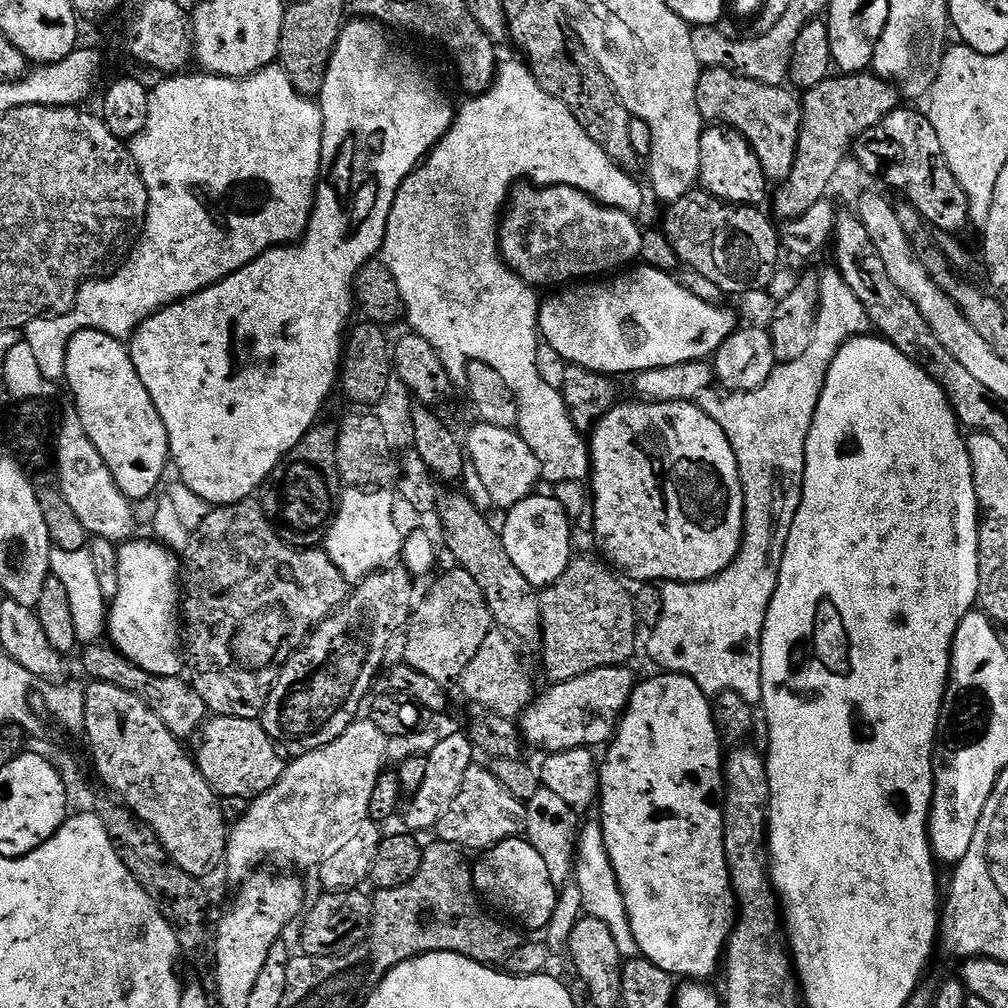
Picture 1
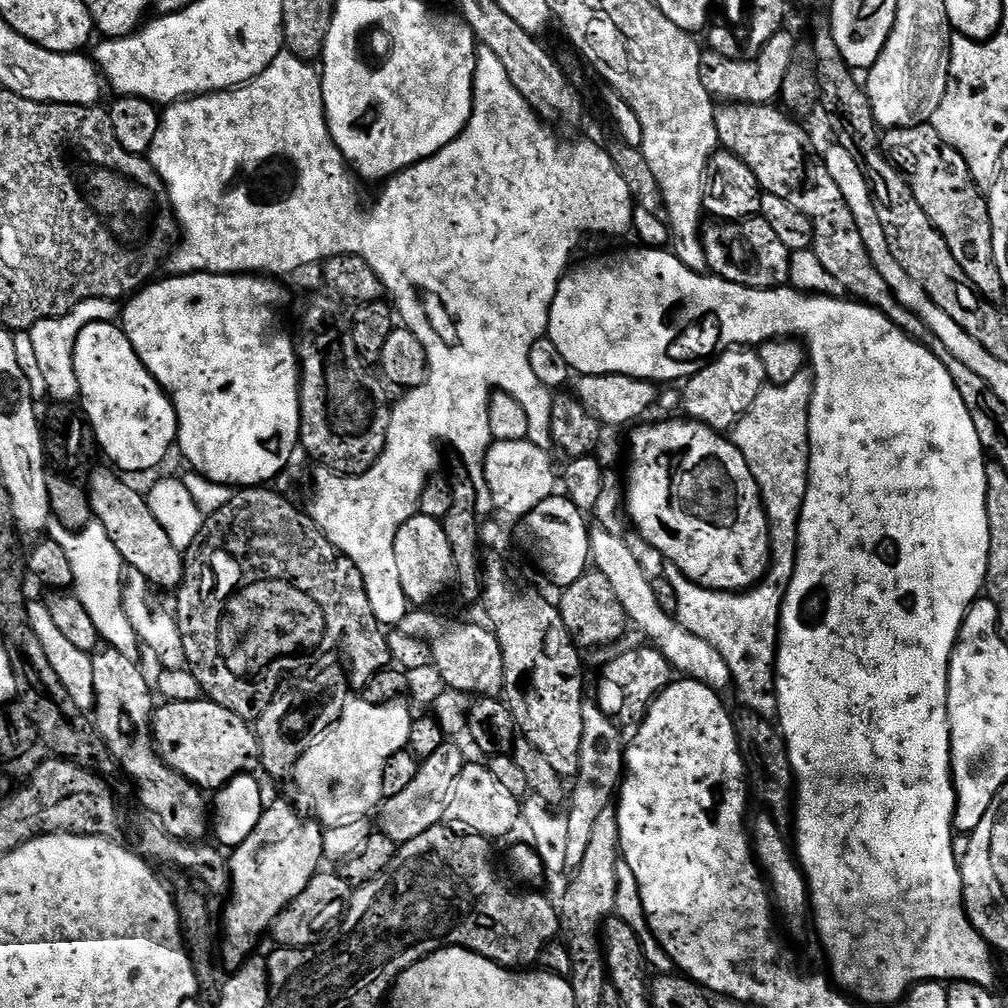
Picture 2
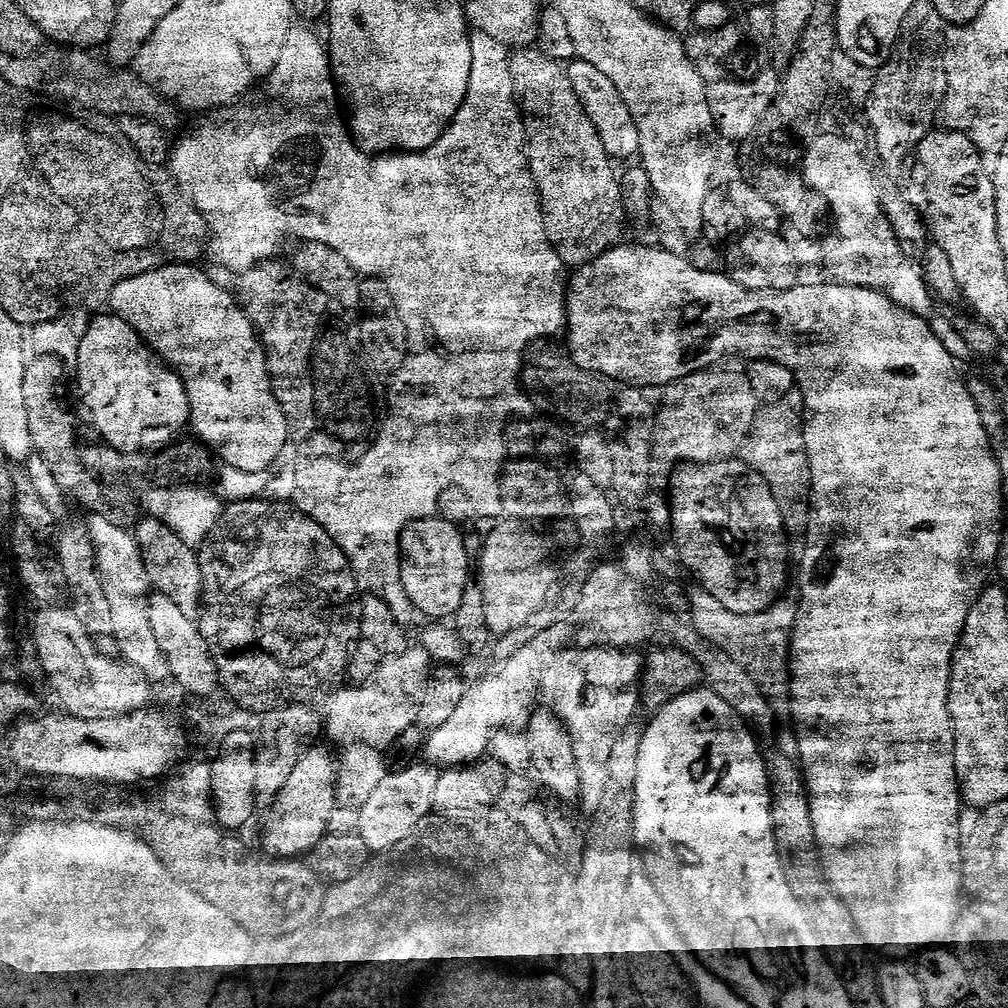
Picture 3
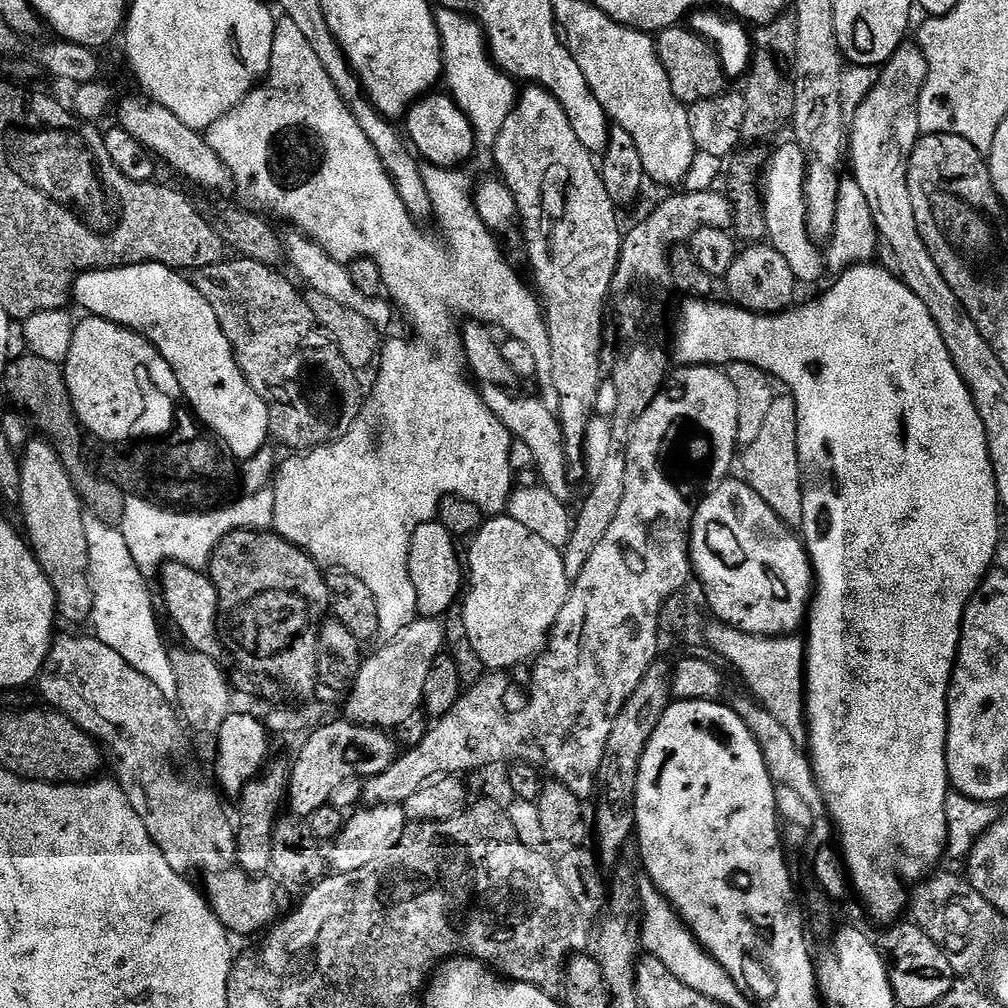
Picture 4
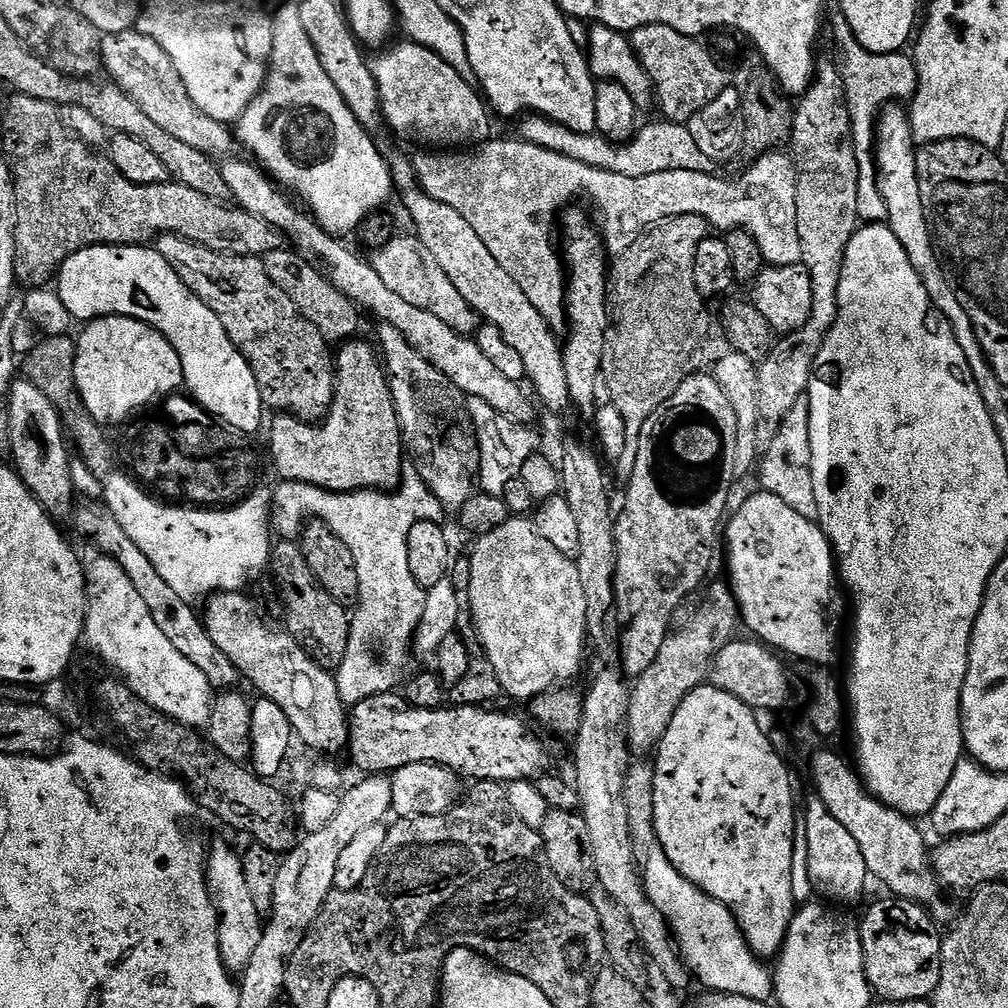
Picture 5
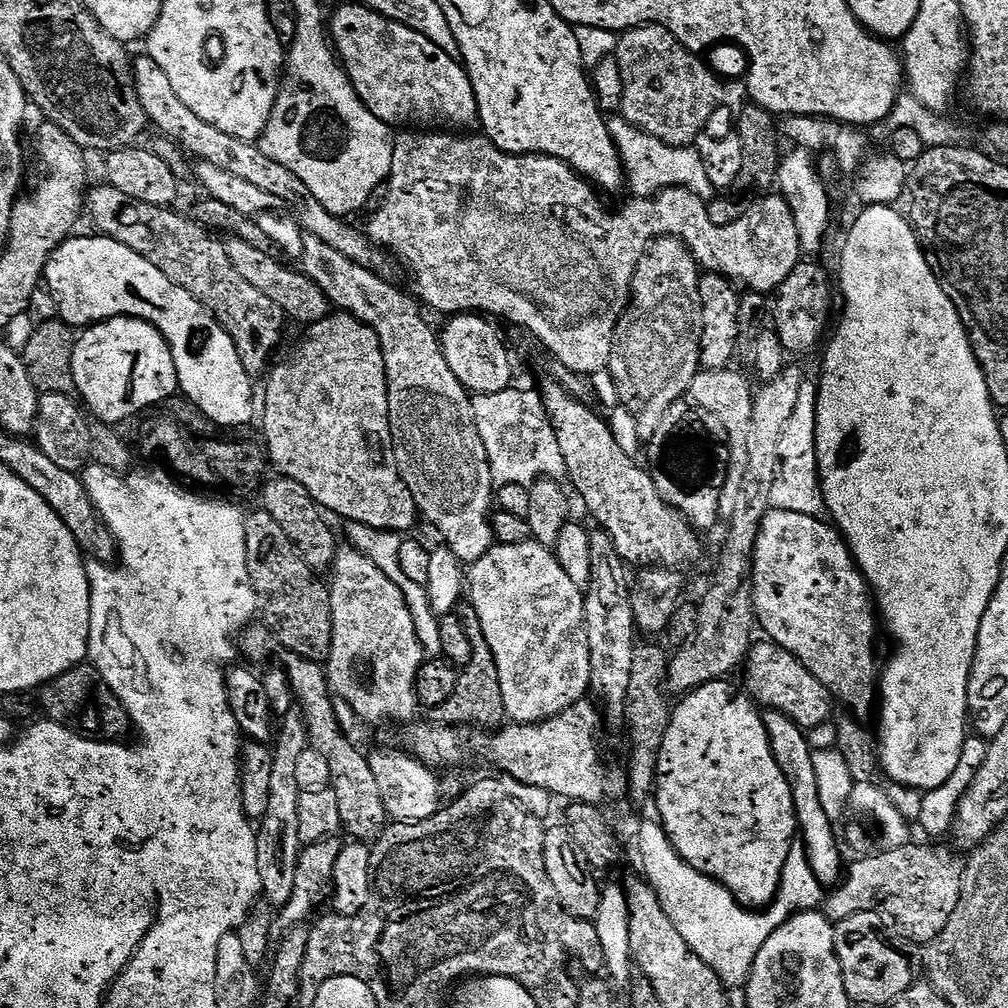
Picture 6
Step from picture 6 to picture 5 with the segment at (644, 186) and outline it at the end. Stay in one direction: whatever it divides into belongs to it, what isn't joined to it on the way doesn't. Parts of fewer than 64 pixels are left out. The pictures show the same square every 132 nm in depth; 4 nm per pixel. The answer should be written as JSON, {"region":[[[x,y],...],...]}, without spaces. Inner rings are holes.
{"region":[[[529,115],[523,121],[525,137],[535,143],[551,146],[558,154],[574,158],[586,166],[606,170],[614,174],[626,174],[626,178],[646,178],[646,174],[662,174],[666,170],[694,170],[695,172],[712,172],[714,162],[698,150],[690,130],[682,124],[659,122],[648,124],[639,129],[627,144],[613,144],[604,135],[590,132],[575,132],[566,126],[556,124],[545,116]]]}

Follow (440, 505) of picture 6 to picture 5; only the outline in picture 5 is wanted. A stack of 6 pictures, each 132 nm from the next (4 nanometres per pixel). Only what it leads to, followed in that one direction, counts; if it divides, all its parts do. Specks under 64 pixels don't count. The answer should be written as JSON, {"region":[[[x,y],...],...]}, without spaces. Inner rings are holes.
{"region":[[[380,324],[378,327],[380,352],[384,357],[384,368],[389,375],[392,397],[395,410],[399,418],[401,435],[404,438],[405,451],[412,461],[416,473],[422,478],[425,488],[438,498],[444,507],[445,513],[458,514],[466,502],[474,495],[478,488],[480,474],[480,446],[477,442],[476,428],[473,426],[470,404],[464,392],[450,382],[441,371],[438,371],[428,360],[405,340],[405,336],[398,333],[389,324]]]}

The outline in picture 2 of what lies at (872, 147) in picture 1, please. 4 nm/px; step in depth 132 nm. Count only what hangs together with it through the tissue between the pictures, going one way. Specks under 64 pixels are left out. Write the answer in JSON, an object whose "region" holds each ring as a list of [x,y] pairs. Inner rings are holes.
{"region":[[[931,123],[913,128],[889,128],[883,133],[882,147],[888,163],[900,169],[914,198],[918,198],[918,206],[926,210],[926,218],[930,218],[933,226],[946,238],[946,246],[950,246],[950,254],[954,254],[964,272],[964,279],[976,282],[979,276],[995,277],[996,263],[986,196],[972,180],[962,154],[946,143]]]}

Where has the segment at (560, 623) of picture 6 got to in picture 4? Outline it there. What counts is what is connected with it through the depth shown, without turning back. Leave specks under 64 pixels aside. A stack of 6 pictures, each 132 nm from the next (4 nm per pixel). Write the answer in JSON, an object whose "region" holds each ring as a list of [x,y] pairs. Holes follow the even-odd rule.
{"region":[[[496,514],[485,519],[480,531],[471,537],[468,548],[468,593],[463,593],[462,619],[466,634],[474,650],[488,670],[509,670],[524,664],[532,652],[532,643],[540,636],[540,628],[553,623],[554,613],[562,600],[560,572],[556,569],[556,552],[549,541],[535,536],[522,522],[514,522],[507,514]]]}

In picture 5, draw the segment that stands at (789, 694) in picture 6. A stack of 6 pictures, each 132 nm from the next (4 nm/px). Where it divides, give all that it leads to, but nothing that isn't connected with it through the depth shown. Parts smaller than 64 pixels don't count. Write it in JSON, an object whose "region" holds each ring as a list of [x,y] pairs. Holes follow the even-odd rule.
{"region":[[[733,638],[718,650],[711,663],[710,682],[718,690],[734,694],[734,698],[757,713],[776,712],[788,704],[788,672],[784,669],[785,661],[767,644],[747,639]]]}

